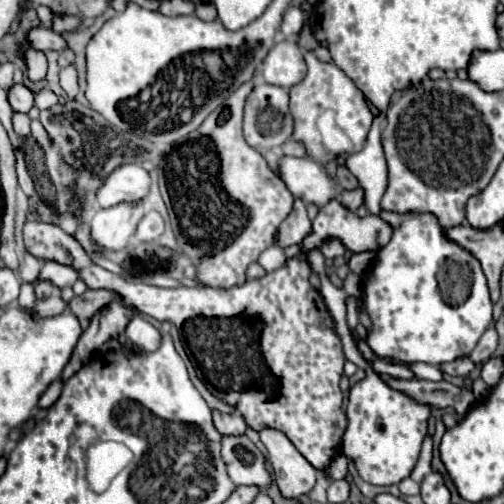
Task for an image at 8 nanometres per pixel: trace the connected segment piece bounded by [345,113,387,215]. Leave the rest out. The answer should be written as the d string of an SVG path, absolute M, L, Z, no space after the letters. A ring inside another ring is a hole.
M385 113L375 115L371 131L361 151L345 157L345 167L357 177L365 191L365 205L371 215L379 215L379 201L387 189L387 163L381 149L381 131L385 127Z

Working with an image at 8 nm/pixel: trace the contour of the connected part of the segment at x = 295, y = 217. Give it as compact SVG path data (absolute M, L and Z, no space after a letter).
M295 199L293 211L289 213L289 217L279 225L277 233L275 233L275 245L279 247L287 247L287 245L299 245L301 239L309 233L311 221L307 217L305 211L305 203L301 199Z

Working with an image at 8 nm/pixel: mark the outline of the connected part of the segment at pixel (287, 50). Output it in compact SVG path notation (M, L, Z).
M291 41L275 43L275 47L267 53L263 61L263 79L285 89L297 85L305 77L305 71L307 65L303 61L303 55L297 43Z

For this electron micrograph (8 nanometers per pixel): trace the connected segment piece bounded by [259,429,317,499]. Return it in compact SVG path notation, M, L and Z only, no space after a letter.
M275 429L259 431L261 441L267 447L271 467L275 471L275 481L285 499L299 499L309 495L315 487L317 471L311 463L295 449L295 445Z

